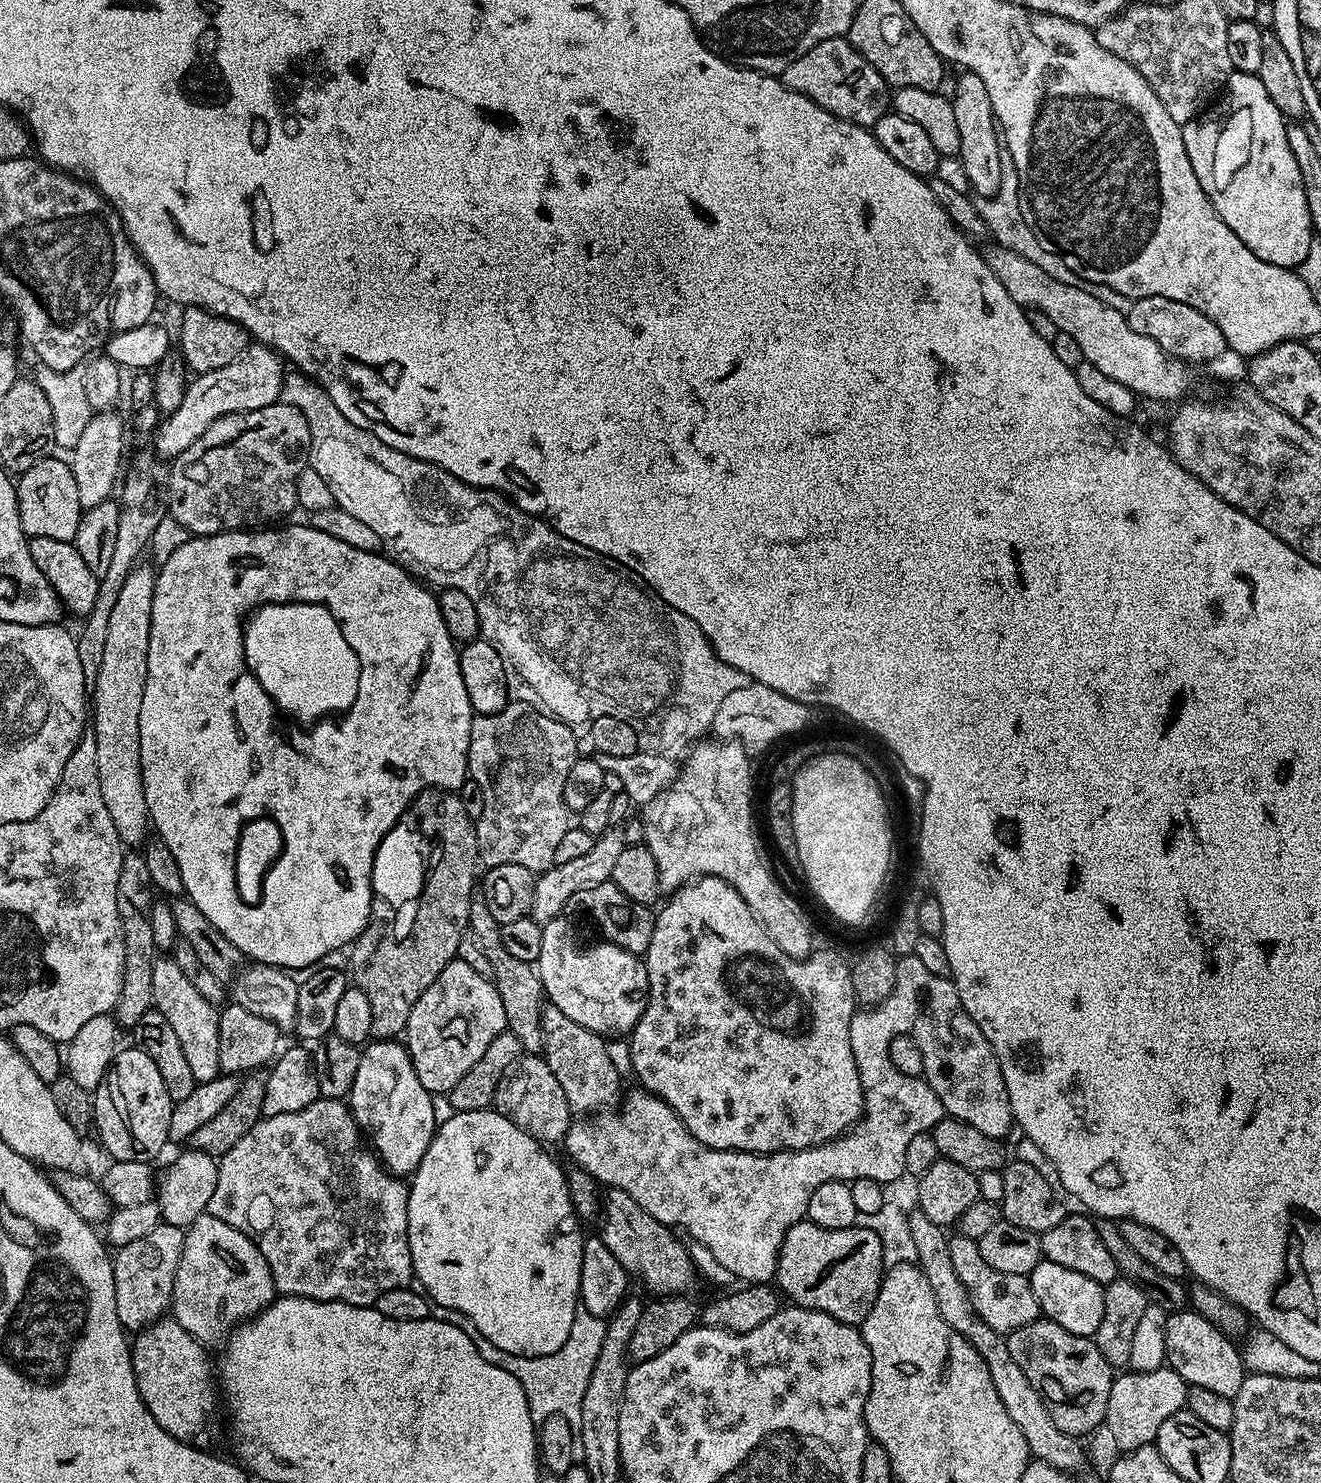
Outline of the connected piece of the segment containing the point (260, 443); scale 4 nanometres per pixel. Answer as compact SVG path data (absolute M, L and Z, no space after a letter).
M275 403L270 406L262 406L262 410L250 410L249 412L235 412L229 416L223 416L215 420L208 429L200 435L182 454L171 457L172 469L168 472L168 504L166 500L166 512L173 516L182 527L192 536L213 536L219 532L234 532L237 530L256 530L261 526L280 522L283 516L288 516L292 511L297 511L296 479L298 474L308 464L308 447L310 446L310 426L302 414L289 404Z

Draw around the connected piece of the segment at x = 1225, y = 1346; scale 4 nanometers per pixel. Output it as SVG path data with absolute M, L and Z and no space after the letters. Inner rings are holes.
M1191 1310L1171 1313L1164 1321L1164 1333L1167 1367L1173 1368L1190 1386L1202 1386L1205 1390L1214 1390L1214 1394L1235 1398L1246 1369L1241 1349L1236 1349L1233 1341L1223 1336L1206 1318Z

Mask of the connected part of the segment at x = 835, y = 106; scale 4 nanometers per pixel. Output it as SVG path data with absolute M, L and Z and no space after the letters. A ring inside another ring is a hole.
M843 36L826 38L802 54L802 58L794 58L794 62L786 66L782 79L790 90L810 98L822 106L822 110L860 128L871 129L878 118L890 111L890 86Z

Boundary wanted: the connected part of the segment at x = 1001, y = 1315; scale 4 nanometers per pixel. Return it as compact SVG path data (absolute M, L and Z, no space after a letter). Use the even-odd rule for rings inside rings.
M959 1234L953 1235L950 1239L950 1259L954 1262L958 1278L962 1278L962 1286L966 1286L970 1294L970 1302L974 1302L974 1310L982 1322L986 1322L986 1326L1007 1334L1041 1319L1038 1298L1034 1296L1028 1277L1022 1274L1002 1274L1002 1270L994 1270L983 1260L977 1241Z

